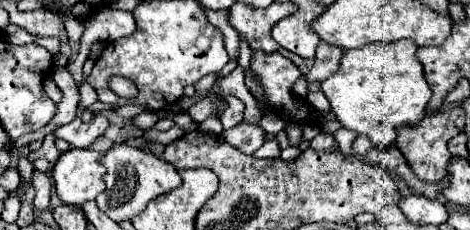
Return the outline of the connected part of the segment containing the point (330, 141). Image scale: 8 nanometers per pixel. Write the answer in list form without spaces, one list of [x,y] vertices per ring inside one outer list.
[[[320,132],[316,138],[312,138],[312,140],[310,140],[310,146],[312,146],[314,150],[326,150],[326,152],[338,148],[338,144],[336,144],[334,138],[332,138],[332,134],[324,134],[324,132]]]

